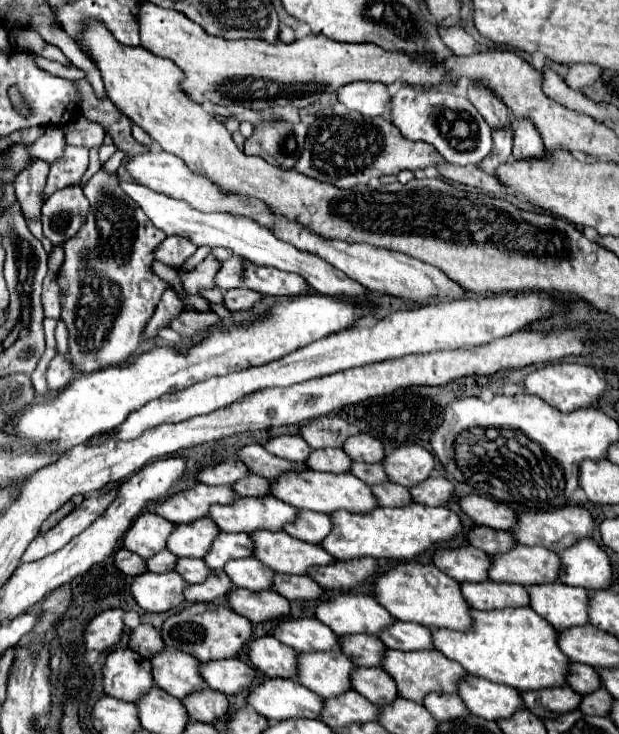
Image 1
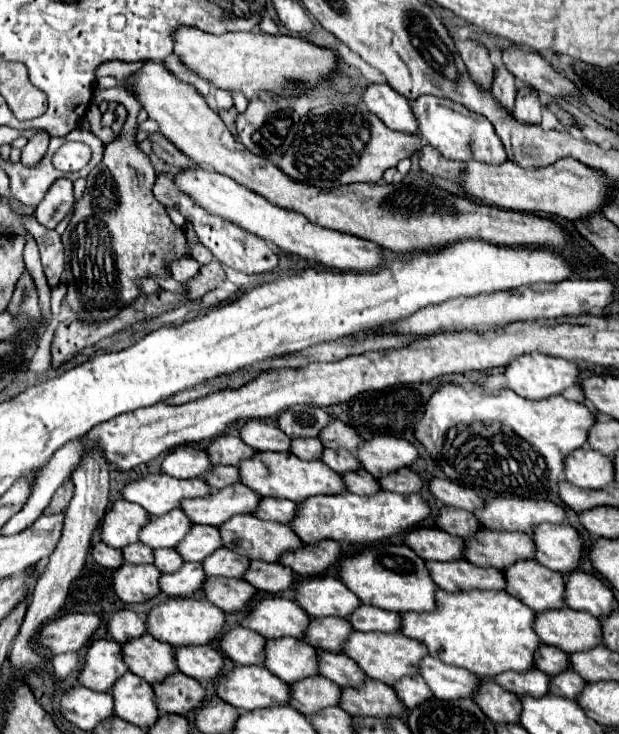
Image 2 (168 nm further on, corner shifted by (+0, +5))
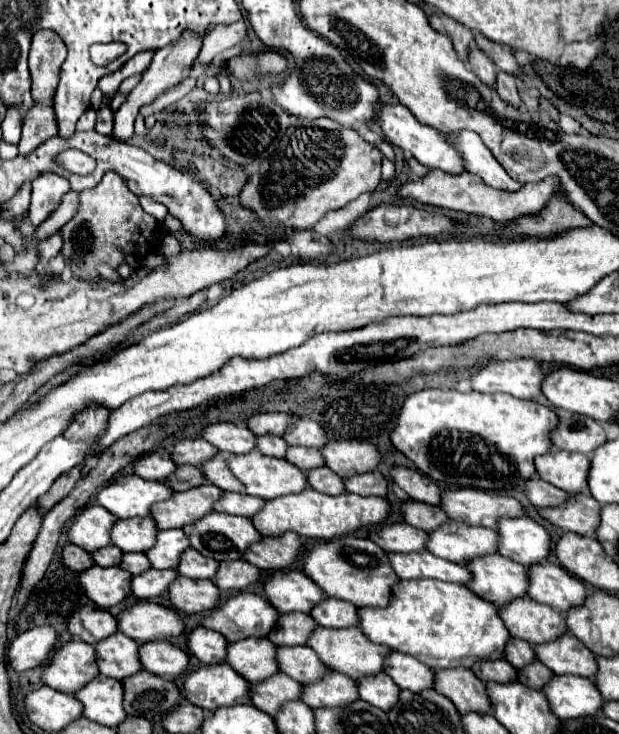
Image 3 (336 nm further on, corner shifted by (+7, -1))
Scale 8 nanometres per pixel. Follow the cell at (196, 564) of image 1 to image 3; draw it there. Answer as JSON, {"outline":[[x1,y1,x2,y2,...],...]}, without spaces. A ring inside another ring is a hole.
{"outline":[[124,554,124,562,120,564,120,568,128,570,132,574,142,574,142,572,150,570,152,564,146,554]]}

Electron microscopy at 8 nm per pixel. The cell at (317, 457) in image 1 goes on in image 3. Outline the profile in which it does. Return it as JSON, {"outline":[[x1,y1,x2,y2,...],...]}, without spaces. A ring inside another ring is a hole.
{"outline":[[260,436,260,442,258,442,258,450,274,458,284,458,288,448,290,448,288,442,284,442,284,438,278,438,278,436]]}

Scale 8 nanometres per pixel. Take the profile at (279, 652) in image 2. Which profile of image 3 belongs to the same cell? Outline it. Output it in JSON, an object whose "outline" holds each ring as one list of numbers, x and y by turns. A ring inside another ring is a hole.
{"outline":[[246,638,228,646,228,664,248,682,262,682,280,672,276,644,268,638]]}

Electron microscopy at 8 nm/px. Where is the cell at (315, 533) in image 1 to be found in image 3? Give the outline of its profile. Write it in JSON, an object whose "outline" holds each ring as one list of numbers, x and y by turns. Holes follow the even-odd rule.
{"outline":[[226,492,224,498,220,502,216,502,214,510,216,512,234,514,234,516,244,516,244,518,254,518,264,506,266,506,264,498,236,494,236,492]]}

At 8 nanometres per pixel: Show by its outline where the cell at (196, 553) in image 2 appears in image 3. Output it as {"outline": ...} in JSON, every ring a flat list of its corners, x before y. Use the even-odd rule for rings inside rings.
{"outline":[[162,530,156,546,148,550,148,558,152,562,152,568,156,570,178,568,180,556,188,548,190,548,190,540,184,534,184,530]]}

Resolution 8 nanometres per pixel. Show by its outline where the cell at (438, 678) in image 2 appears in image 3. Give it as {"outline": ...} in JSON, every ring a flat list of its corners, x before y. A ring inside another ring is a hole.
{"outline":[[390,652,384,664,384,672,388,672,400,688,412,690,416,694,434,688,434,670,424,666,422,662,416,662,416,658,412,658,410,654]]}

